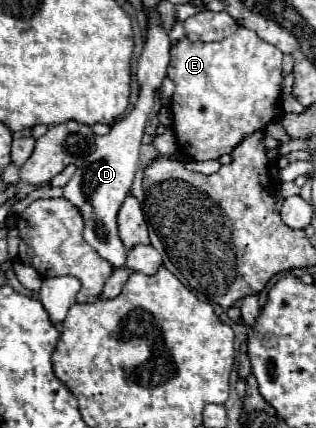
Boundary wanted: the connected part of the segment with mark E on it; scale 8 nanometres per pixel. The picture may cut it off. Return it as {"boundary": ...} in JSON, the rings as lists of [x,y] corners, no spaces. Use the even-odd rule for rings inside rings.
{"boundary":[[[242,26],[222,42],[190,42],[182,38],[172,46],[168,78],[176,90],[170,110],[180,152],[192,160],[218,160],[230,154],[246,134],[262,130],[268,122],[280,118],[280,68],[282,52]]]}

